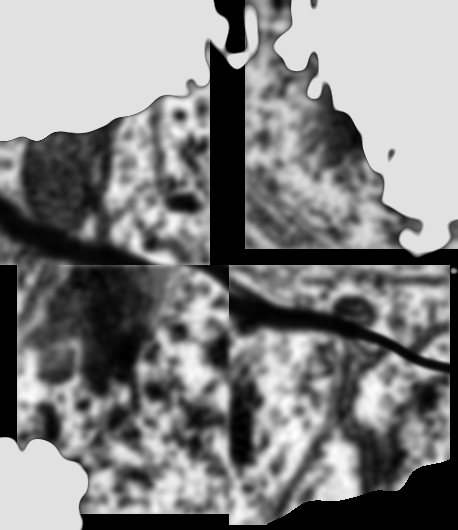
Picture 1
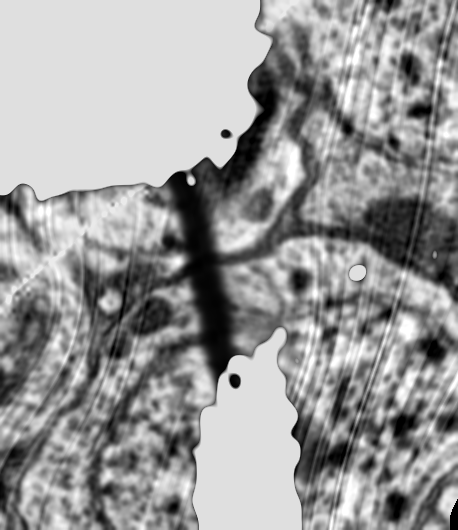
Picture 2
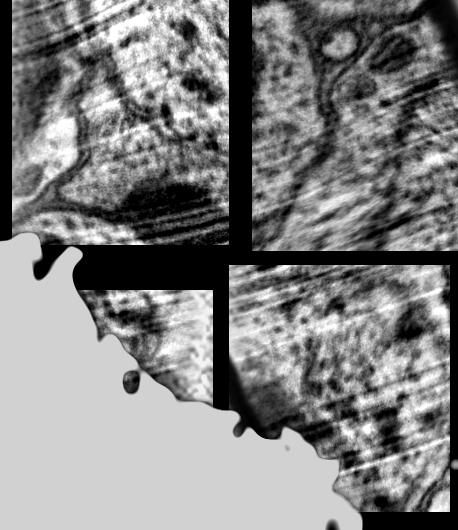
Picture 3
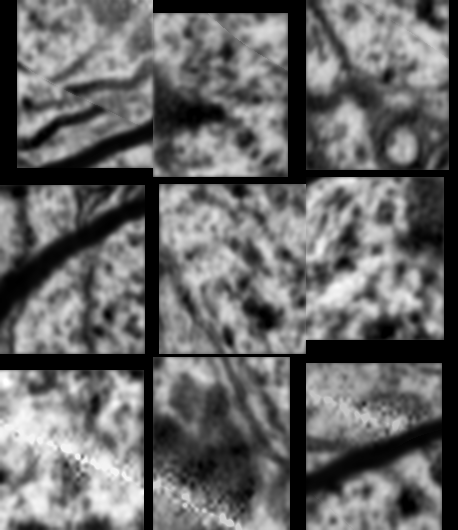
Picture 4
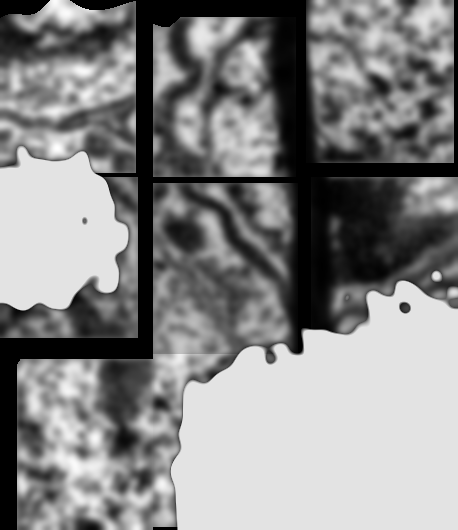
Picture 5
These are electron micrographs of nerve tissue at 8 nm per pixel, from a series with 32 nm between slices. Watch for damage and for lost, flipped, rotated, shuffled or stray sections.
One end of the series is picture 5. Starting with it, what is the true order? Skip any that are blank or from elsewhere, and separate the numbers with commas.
5, 2, 3, 4, 1

